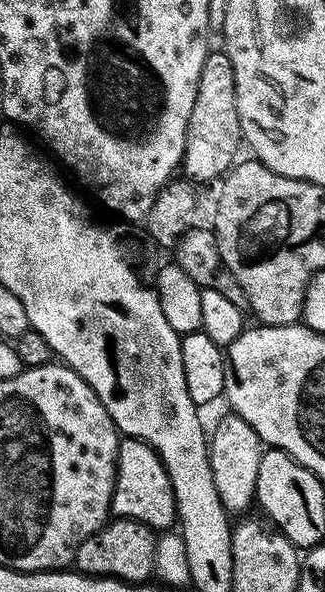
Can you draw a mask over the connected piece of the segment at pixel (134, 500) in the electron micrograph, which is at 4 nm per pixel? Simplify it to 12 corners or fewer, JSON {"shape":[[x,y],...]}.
{"shape":[[120,438],[111,515],[156,533],[177,523],[159,454]]}

